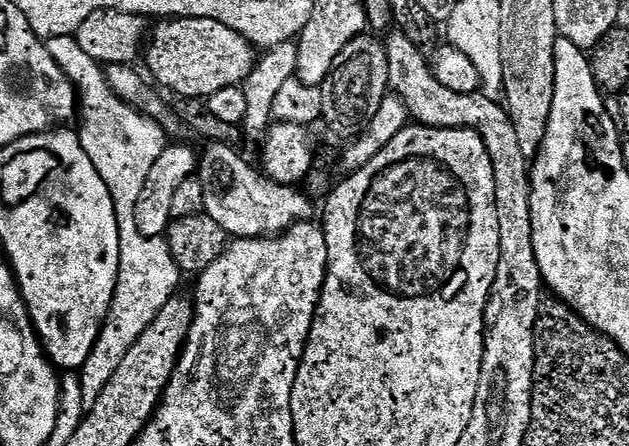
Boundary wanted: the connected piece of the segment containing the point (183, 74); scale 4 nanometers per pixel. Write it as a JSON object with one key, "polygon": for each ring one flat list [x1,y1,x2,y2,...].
{"polygon":[[171,17,160,23,145,47,147,67,159,78,160,88,168,87,183,99,206,100,221,89,240,86,256,67,256,48,229,25,221,25,221,21]]}

